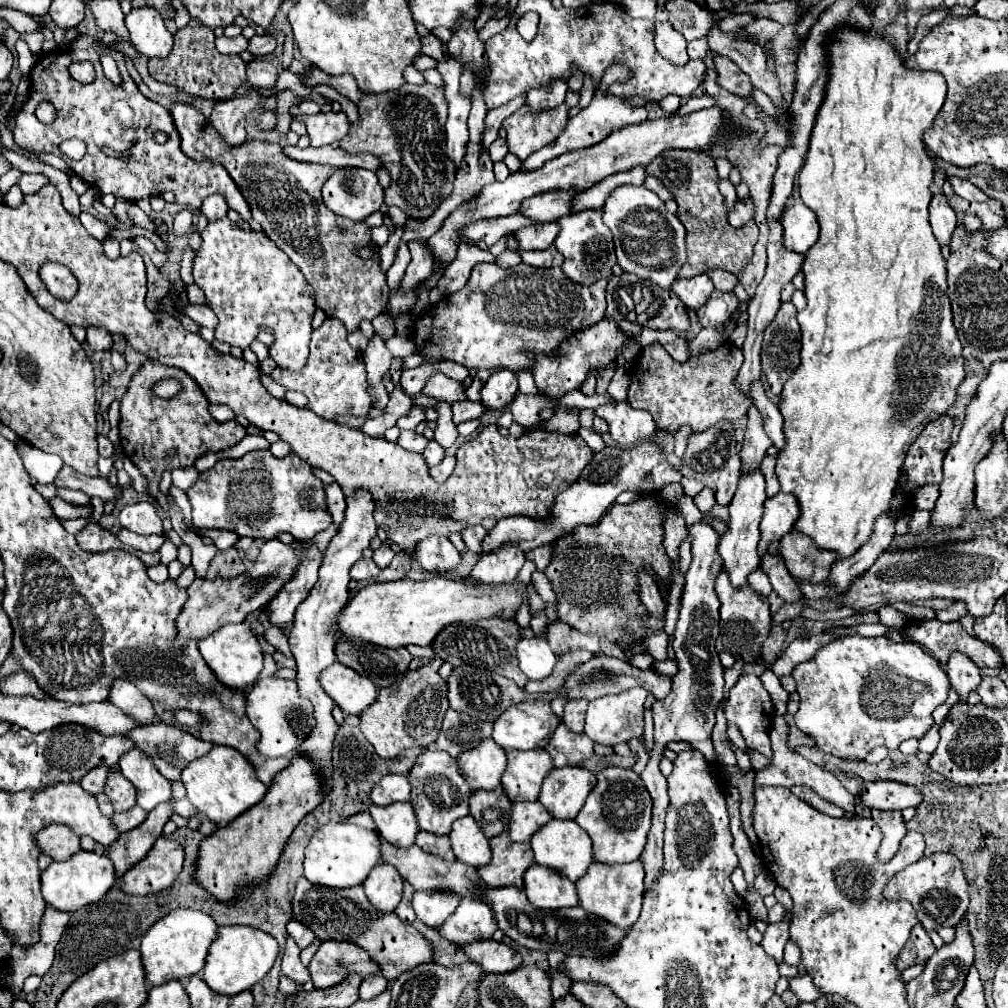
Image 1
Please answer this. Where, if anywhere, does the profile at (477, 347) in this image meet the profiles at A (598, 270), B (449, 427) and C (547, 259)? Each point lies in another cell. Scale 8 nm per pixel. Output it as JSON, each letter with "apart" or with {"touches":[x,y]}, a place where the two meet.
{"A":{"touches":[579,282]},"B":"apart","C":{"touches":[539,267]}}

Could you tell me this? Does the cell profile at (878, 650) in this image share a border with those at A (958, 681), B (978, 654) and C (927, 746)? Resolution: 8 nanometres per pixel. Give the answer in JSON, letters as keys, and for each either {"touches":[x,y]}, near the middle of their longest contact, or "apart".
{"A":{"touches":[948,676]},"B":{"touches":[925,653]},"C":{"touches":[926,732]}}

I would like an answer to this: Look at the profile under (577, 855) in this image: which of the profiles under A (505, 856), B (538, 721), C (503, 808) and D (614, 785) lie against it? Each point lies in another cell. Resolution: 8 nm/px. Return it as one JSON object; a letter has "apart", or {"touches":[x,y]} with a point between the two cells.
{"A":{"touches":[532,850]},"B":"apart","C":"apart","D":{"touches":[588,836]}}

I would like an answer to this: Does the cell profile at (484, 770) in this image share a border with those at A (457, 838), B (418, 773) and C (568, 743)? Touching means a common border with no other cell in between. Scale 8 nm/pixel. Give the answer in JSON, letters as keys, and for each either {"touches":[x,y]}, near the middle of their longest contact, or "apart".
{"A":"apart","B":{"touches":[462,775]},"C":"apart"}

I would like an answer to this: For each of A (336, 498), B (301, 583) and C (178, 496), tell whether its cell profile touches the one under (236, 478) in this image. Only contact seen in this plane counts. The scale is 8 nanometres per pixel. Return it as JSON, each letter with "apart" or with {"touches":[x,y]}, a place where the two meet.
{"A":{"touches":[325,505]},"B":{"touches":[302,540]},"C":{"touches":[191,509]}}

